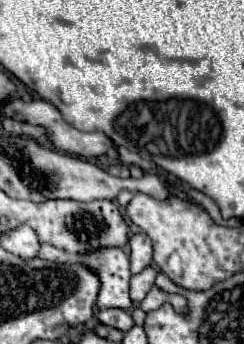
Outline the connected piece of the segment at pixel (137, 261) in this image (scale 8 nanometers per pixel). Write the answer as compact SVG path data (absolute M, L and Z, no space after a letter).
M133 234L129 238L129 246L131 246L131 272L137 274L143 268L147 268L151 264L153 258L153 246L147 234Z

